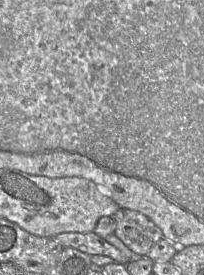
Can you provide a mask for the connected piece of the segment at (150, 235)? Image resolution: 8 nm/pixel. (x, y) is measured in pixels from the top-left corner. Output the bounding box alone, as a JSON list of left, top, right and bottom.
[113,208,164,256]

